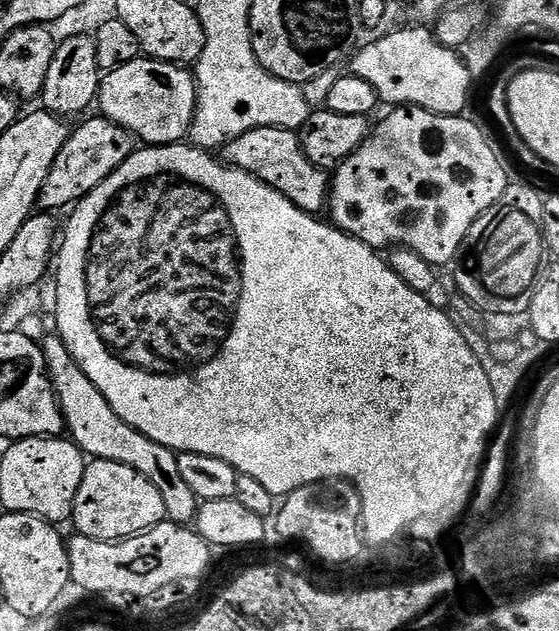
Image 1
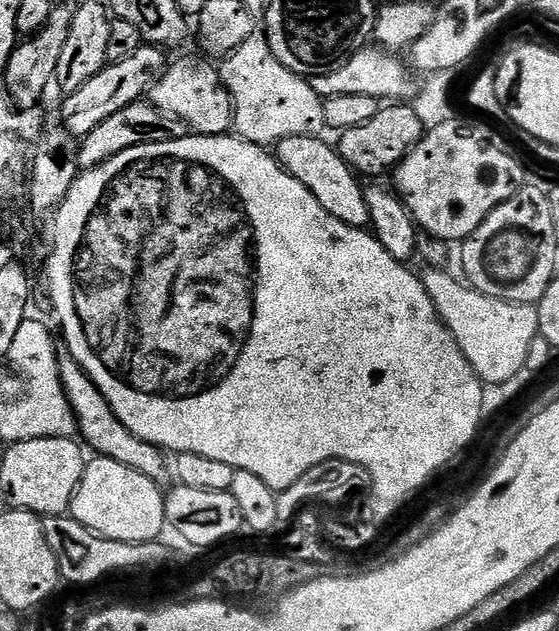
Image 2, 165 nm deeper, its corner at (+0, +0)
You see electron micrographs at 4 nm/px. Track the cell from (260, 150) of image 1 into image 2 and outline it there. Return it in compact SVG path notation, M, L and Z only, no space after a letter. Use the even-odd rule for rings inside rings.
M320 136L282 138L280 143L275 145L274 155L276 161L290 175L298 178L298 182L302 182L302 186L306 186L306 190L310 190L310 194L314 194L314 198L318 198L322 210L326 210L331 216L338 218L351 228L367 229L369 227L364 188L362 184L359 184L361 181L358 179L357 173L352 171L349 164L341 158L339 151L333 145L331 148L324 138Z

